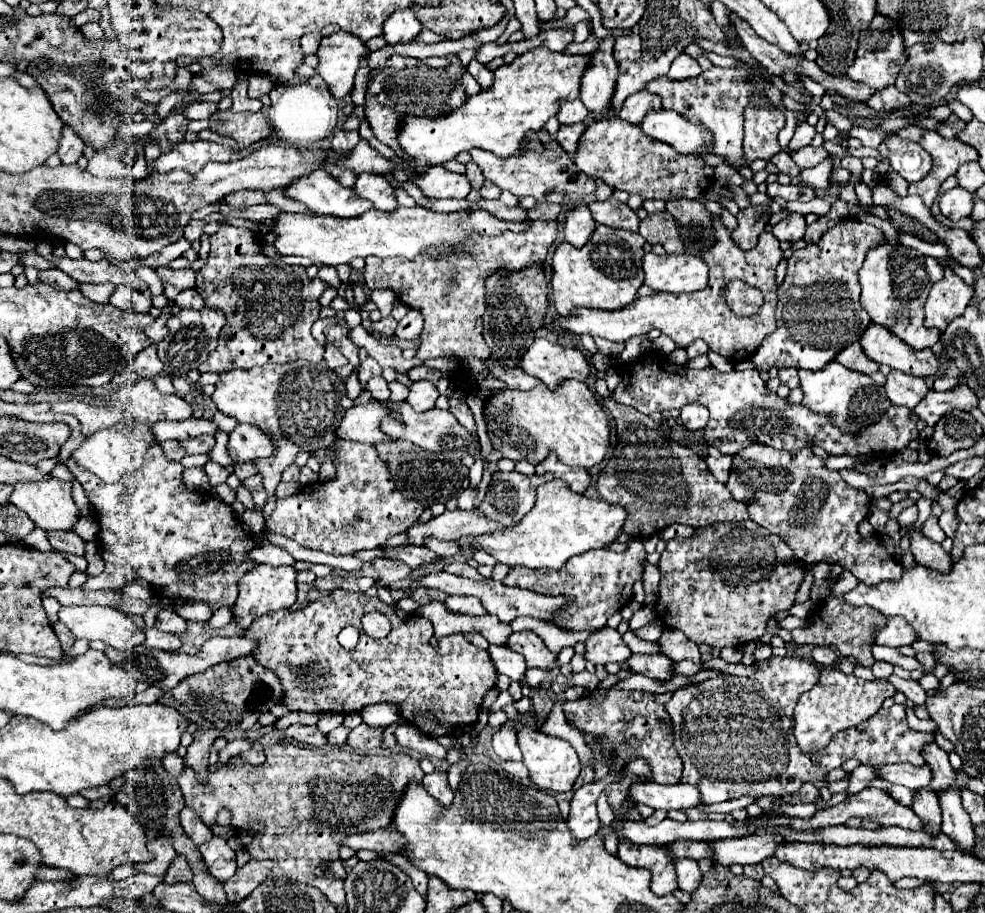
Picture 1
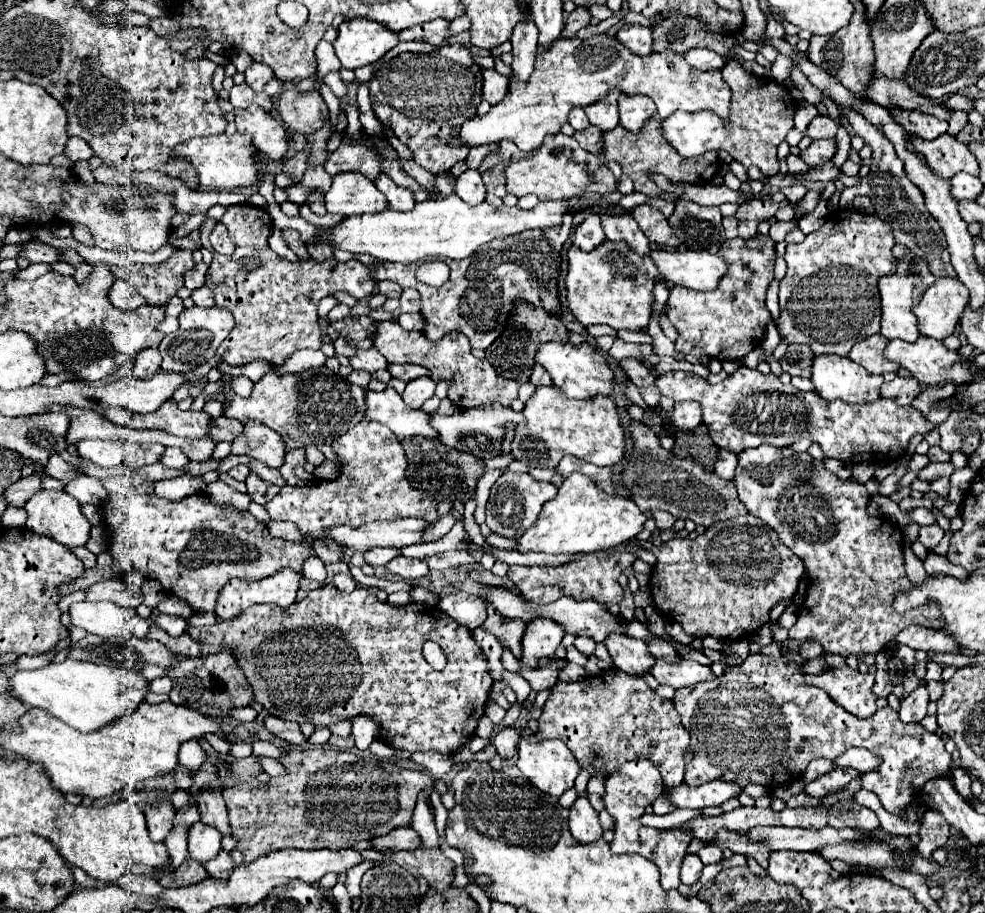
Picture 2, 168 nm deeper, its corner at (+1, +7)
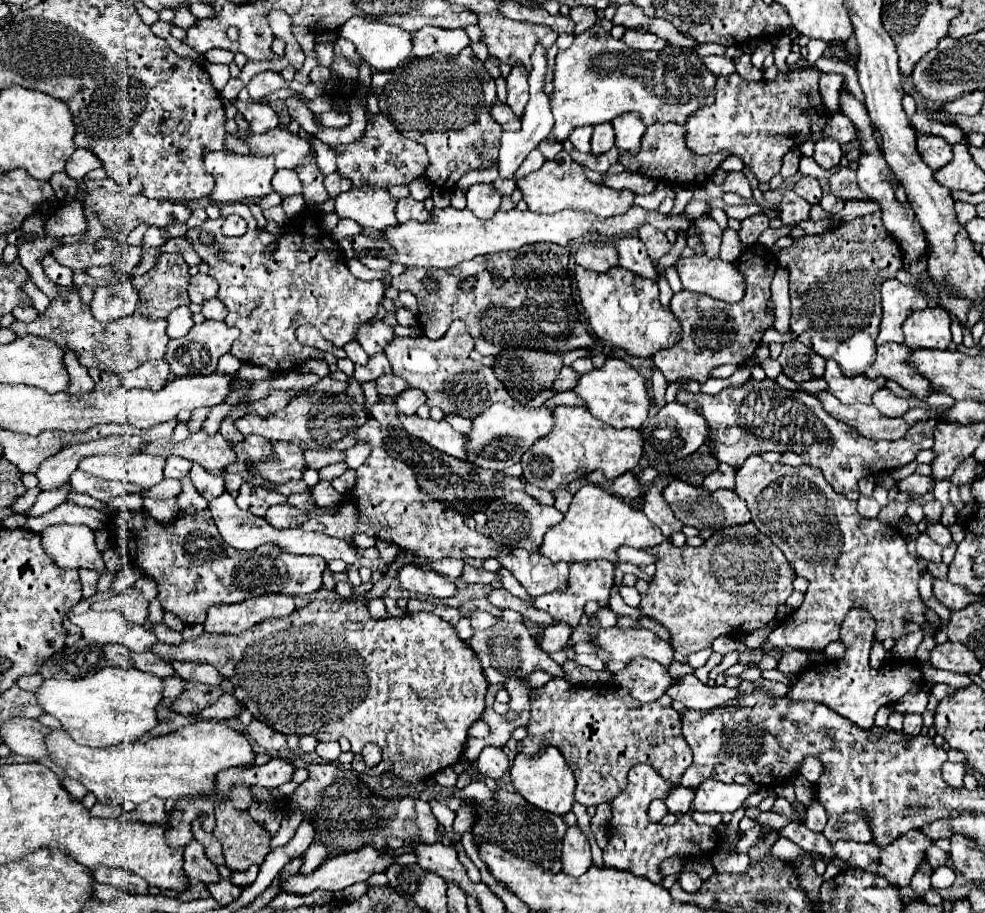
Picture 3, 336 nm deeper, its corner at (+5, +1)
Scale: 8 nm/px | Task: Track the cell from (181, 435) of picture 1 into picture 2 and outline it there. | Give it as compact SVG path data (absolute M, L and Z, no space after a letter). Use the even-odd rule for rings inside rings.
M224 415L214 419L214 425L210 425L210 437L214 437L214 441L228 441L232 443L238 435L242 433L242 423L228 419Z

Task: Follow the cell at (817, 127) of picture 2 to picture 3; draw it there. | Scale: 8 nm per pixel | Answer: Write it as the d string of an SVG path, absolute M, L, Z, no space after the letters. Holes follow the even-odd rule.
M834 113L834 115L830 117L828 127L824 129L824 137L832 137L832 139L840 141L842 145L844 145L844 143L852 143L852 141L858 139L854 123L852 123L846 115L842 115L842 113Z

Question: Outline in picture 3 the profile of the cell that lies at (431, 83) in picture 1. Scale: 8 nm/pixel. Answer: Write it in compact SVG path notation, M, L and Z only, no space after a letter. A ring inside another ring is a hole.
M470 47L450 59L432 55L430 59L406 61L394 71L374 71L372 89L380 99L380 113L402 133L408 133L408 139L426 145L430 157L426 179L434 187L446 189L450 181L450 189L454 189L464 173L490 165L488 151L482 147L490 145L494 153L500 147L502 127L490 119L490 103L496 99L496 85Z

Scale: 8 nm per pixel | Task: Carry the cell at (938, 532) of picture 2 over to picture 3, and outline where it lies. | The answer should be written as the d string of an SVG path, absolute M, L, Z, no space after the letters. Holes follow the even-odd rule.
M920 535L916 539L916 553L926 559L926 561L940 561L940 551L942 547L938 547L938 543L934 543L928 535Z

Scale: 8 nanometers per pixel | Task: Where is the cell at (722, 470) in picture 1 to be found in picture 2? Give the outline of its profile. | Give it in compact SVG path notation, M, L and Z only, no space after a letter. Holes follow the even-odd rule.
M720 449L720 451L718 451L718 461L714 463L714 471L716 471L722 479L732 481L734 469L736 469L736 461L738 461L738 457L736 457L734 453Z

